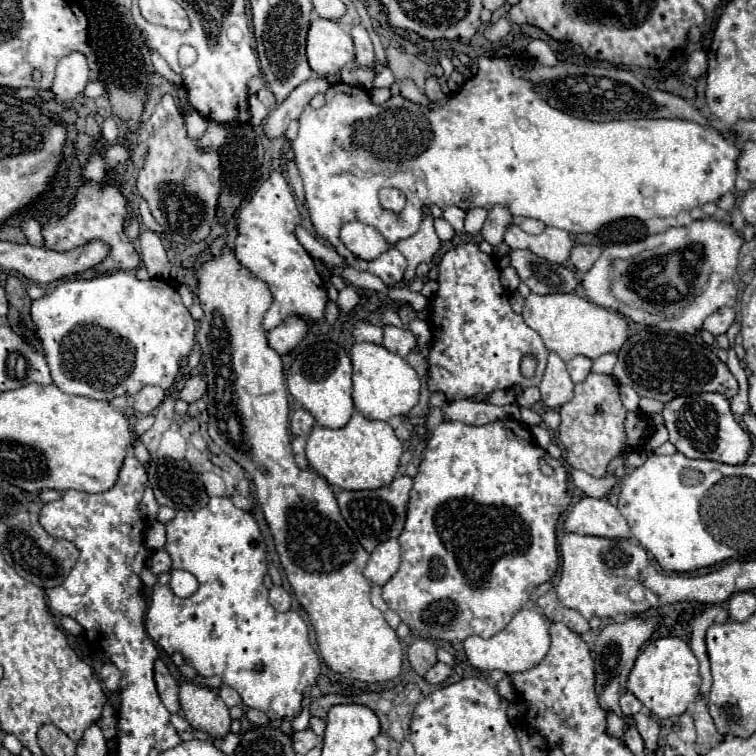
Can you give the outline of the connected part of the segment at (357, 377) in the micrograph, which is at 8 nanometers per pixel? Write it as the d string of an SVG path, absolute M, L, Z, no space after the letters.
M358 342L350 350L350 360L354 368L354 406L368 420L388 420L392 416L406 416L420 398L420 378L416 370L394 352L388 352L380 344Z

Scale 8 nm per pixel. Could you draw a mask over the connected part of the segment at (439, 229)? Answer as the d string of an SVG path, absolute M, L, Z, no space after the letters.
M438 218L438 220L436 220L436 234L438 234L440 240L450 240L450 238L454 236L454 228L452 228L446 220Z

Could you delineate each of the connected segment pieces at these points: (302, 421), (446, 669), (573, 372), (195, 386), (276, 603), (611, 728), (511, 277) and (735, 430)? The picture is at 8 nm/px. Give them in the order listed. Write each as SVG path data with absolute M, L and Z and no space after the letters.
M296 408L296 410L292 412L292 416L290 416L290 430L292 430L292 434L296 434L296 436L308 438L314 422L316 422L316 420L312 418L312 414L310 414L308 410Z
M436 662L428 672L426 672L426 680L428 682L432 682L432 684L440 684L440 682L444 682L448 676L452 674L452 668L450 666L446 666L446 664L442 664L442 662Z
M576 356L576 358L572 358L566 366L568 366L568 372L570 372L570 376L572 376L572 382L582 382L582 380L590 374L592 360L586 358L586 356Z
M190 376L184 384L184 388L178 392L178 398L190 404L190 402L198 400L204 392L206 392L206 382L200 376Z
M272 586L270 588L270 604L278 610L278 612L286 612L290 610L291 595L282 588L282 586Z
M614 712L608 714L608 728L606 728L606 734L614 736L614 738L622 738L624 736L624 726L626 722L622 718L618 718Z
M506 268L506 270L500 272L500 282L502 282L502 286L504 286L506 290L514 292L514 290L518 288L518 284L520 284L520 278L518 278L518 274L516 274L512 268Z
M718 392L678 396L664 404L662 416L670 434L670 442L686 458L708 458L726 464L744 464L752 450L748 432L744 432L742 426L734 420L728 400Z

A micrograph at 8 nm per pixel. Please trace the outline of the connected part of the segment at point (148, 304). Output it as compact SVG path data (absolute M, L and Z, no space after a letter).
M122 270L94 278L62 280L46 296L32 300L30 314L54 384L66 394L94 400L112 400L122 394L138 394L150 384L168 390L180 374L180 364L190 354L196 334L196 322L184 308L176 288L157 278L142 282L134 276L134 272Z

